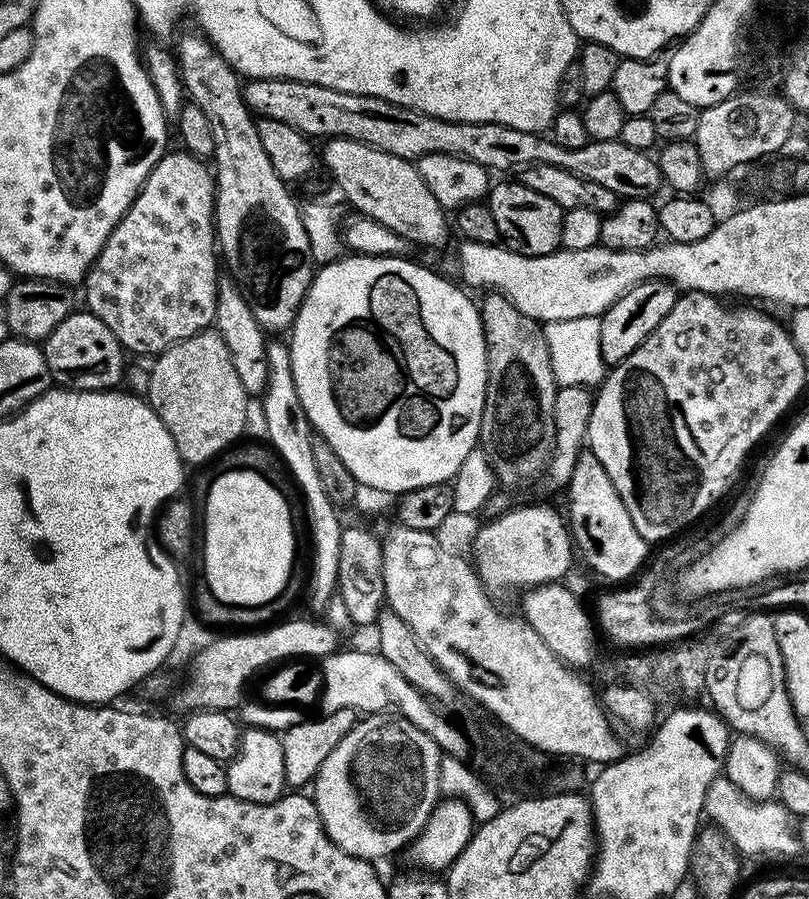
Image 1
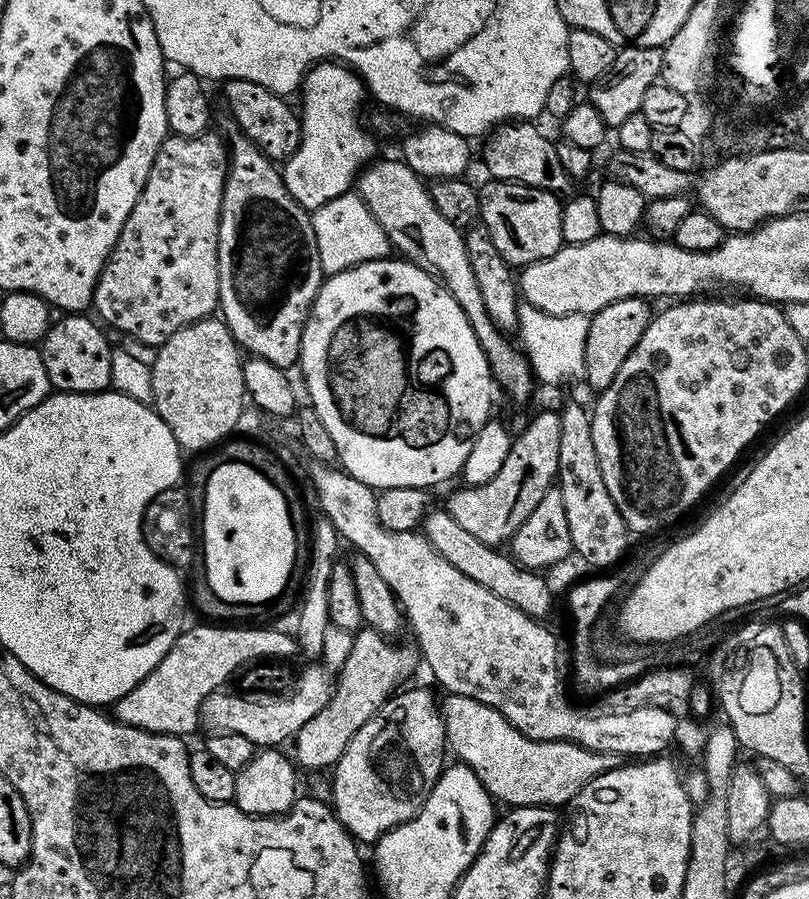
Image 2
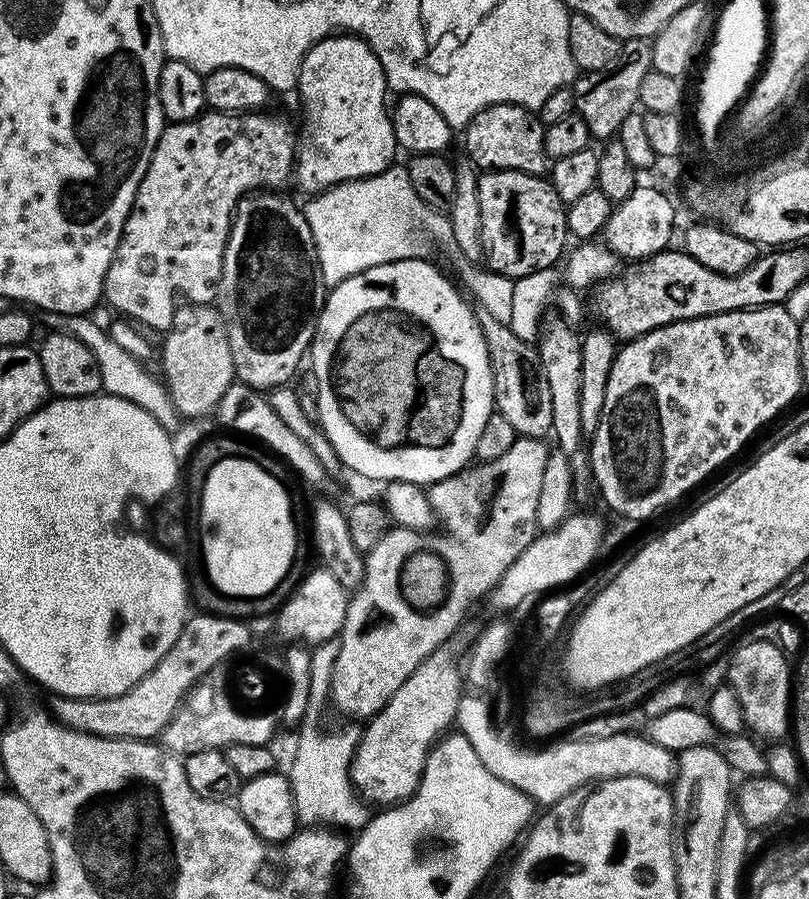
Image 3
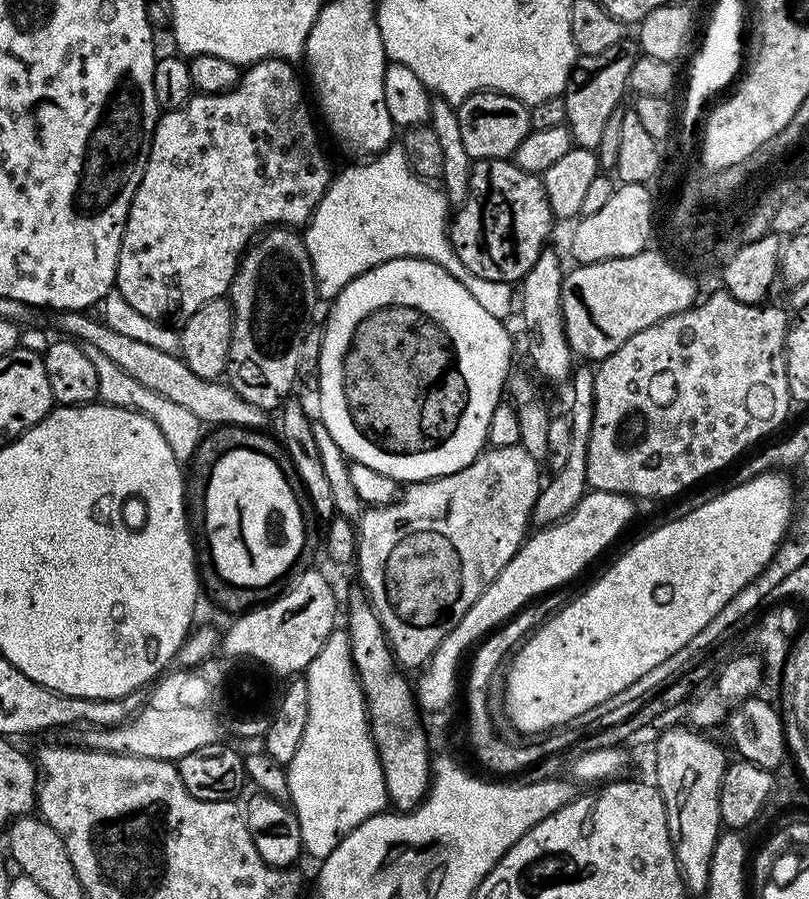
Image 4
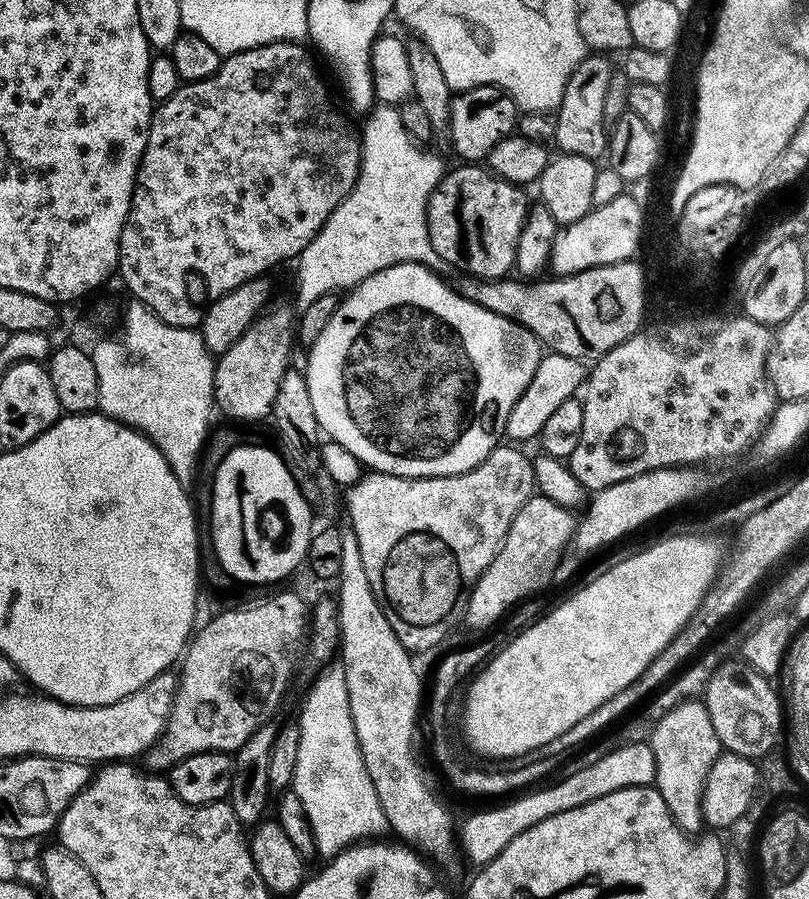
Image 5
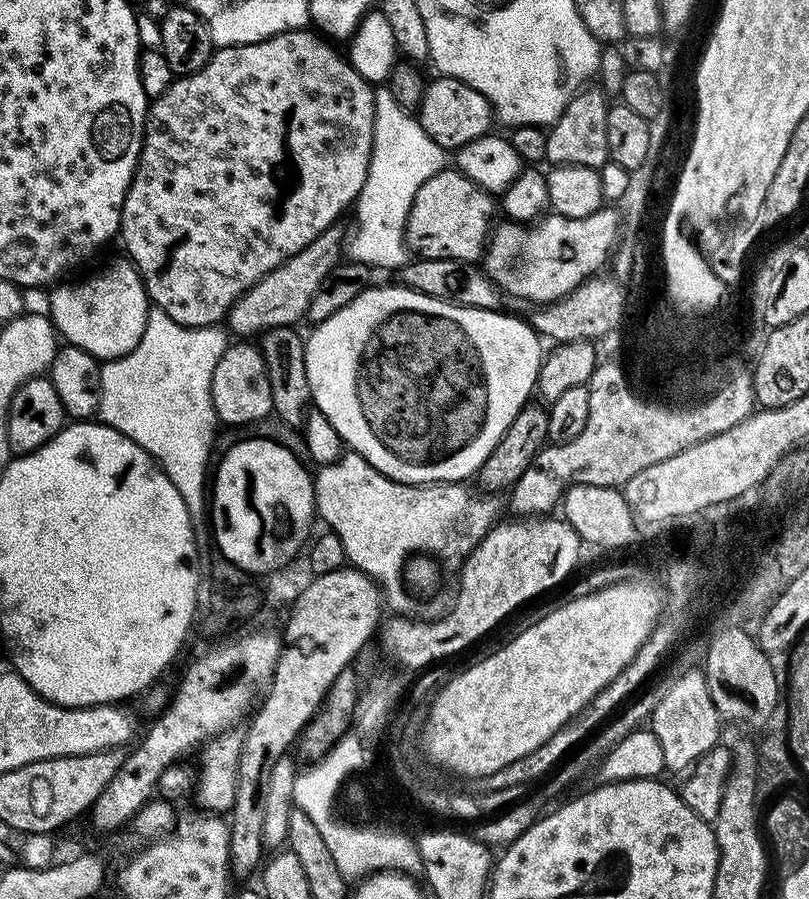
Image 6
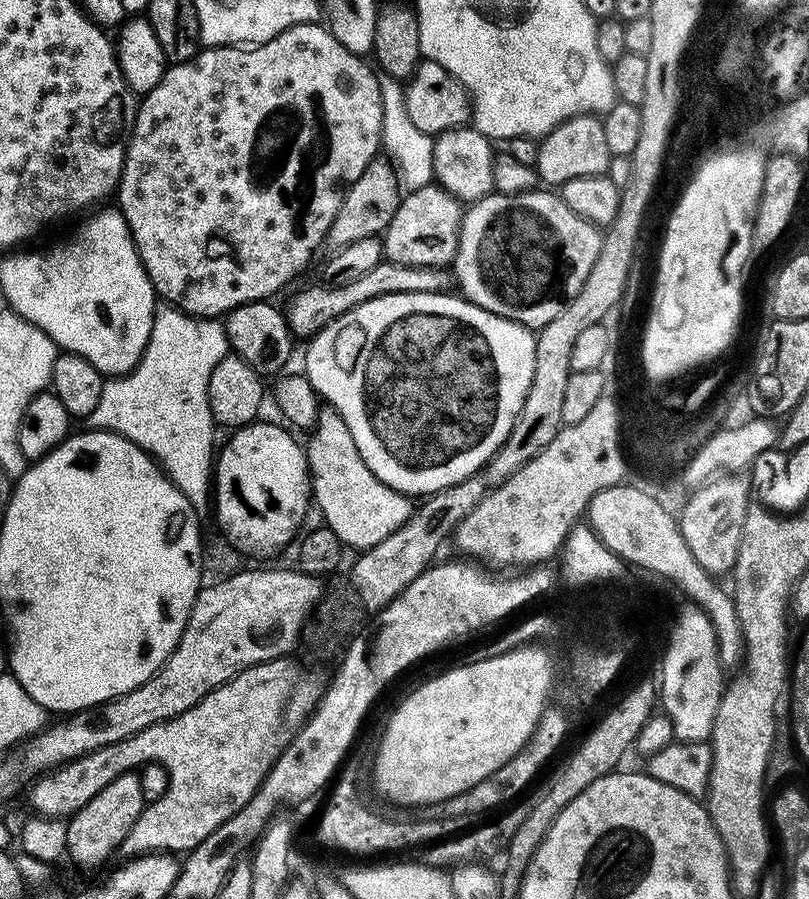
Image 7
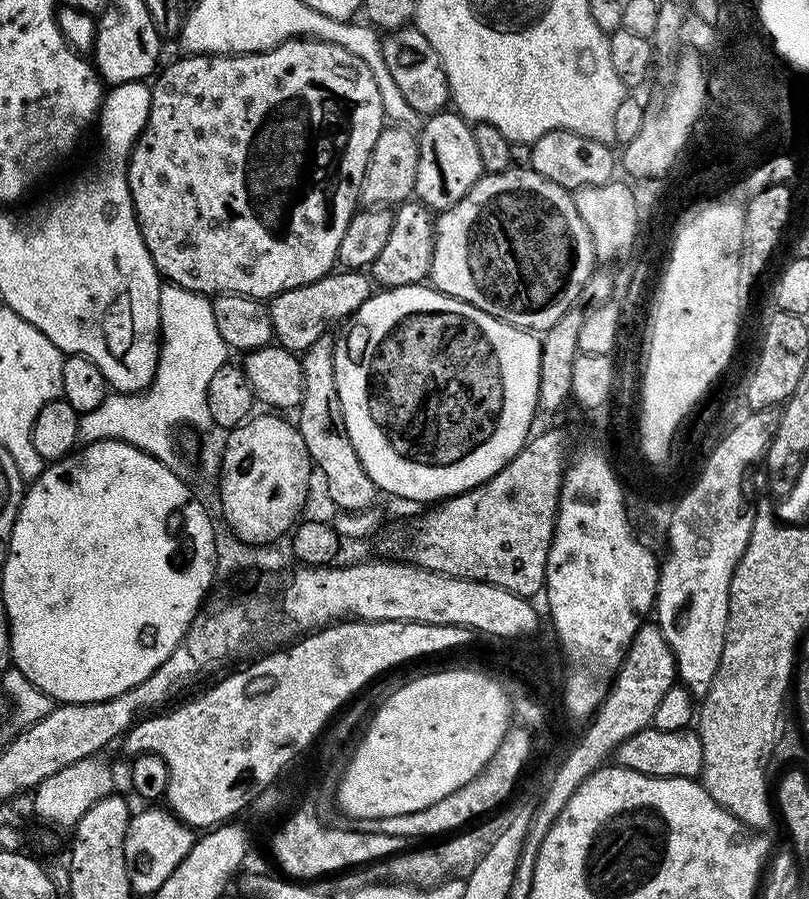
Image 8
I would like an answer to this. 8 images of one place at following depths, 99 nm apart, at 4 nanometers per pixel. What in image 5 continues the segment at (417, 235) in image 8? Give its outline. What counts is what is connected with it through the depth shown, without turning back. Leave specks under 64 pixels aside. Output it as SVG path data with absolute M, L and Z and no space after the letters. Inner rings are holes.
M464 162L461 168L445 171L440 185L428 199L428 233L434 250L444 259L445 265L461 268L464 274L477 280L503 280L516 267L518 238L522 234L524 217L528 215L530 199L523 187L501 180L487 167L476 162Z

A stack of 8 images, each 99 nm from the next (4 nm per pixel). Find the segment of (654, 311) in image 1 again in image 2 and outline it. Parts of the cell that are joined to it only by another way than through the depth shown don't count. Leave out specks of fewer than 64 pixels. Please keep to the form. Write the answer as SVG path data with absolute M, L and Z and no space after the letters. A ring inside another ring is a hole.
M631 296L625 300L616 300L591 315L587 328L583 377L594 392L601 392L610 386L618 370L622 370L622 362L626 362L630 350L638 346L638 338L642 338L654 315L654 308L648 304L651 303L645 297Z

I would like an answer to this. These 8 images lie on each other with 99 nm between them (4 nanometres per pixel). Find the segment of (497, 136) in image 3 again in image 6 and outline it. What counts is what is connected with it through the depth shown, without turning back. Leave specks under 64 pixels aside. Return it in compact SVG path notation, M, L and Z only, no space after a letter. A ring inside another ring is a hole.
M443 74L435 77L437 80L428 80L424 93L422 94L421 104L418 109L418 119L420 128L426 130L428 137L434 141L436 145L445 150L458 150L462 146L466 146L470 142L474 142L479 136L489 135L488 128L494 124L494 109L489 104L488 99L482 94L478 94L478 90L474 90L470 86L466 86L461 80L456 80L452 76Z

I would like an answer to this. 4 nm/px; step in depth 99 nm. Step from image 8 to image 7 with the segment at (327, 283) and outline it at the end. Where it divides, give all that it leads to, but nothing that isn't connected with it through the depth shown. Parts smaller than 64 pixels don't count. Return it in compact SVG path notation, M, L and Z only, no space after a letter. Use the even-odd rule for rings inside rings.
M381 260L370 274L362 274L355 282L346 282L339 286L329 286L317 282L313 288L304 288L286 307L288 325L293 337L311 338L321 332L330 322L334 322L342 314L362 306L362 302L370 302L386 294L434 294L435 292L451 293L454 288L454 277L447 267L431 268L430 266L402 266L392 260Z

